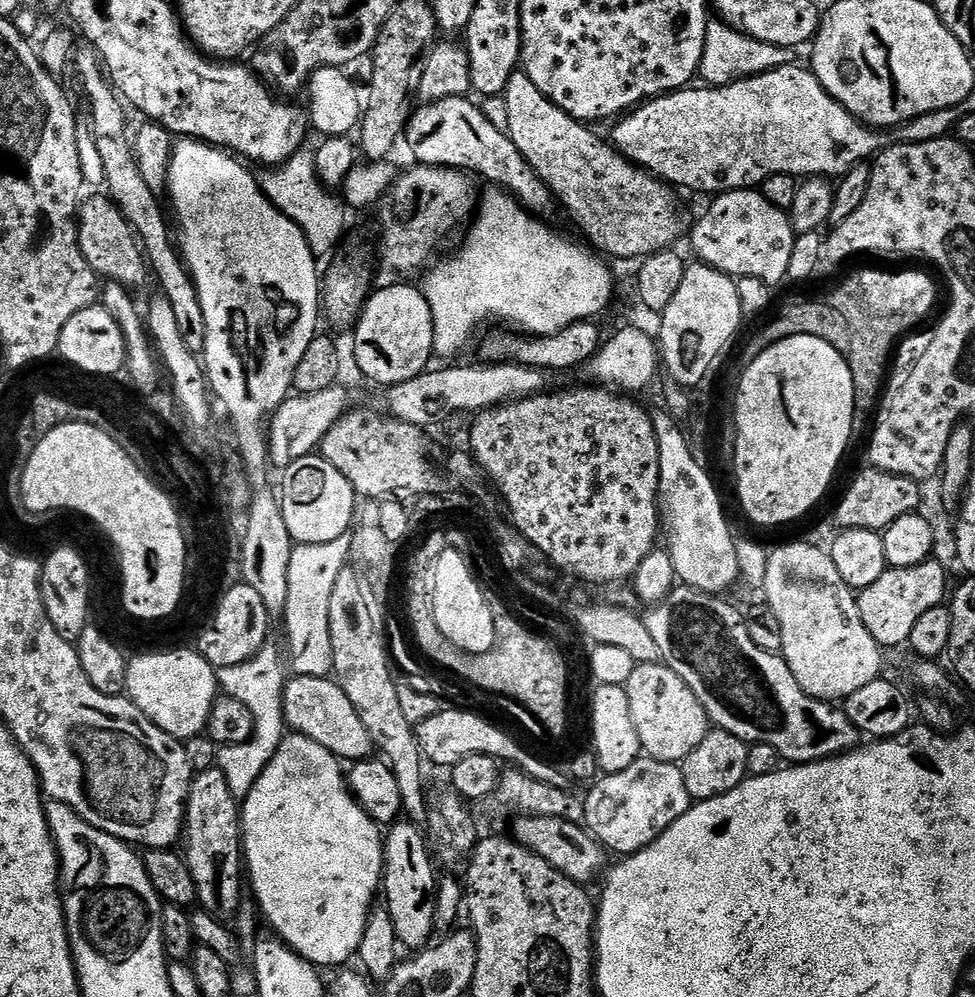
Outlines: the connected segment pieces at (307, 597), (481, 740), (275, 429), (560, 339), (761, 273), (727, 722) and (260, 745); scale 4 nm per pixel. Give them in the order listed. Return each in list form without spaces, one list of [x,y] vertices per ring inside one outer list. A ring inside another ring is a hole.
[[[352,536],[334,538],[334,542],[296,544],[290,554],[290,590],[282,617],[292,660],[292,672],[308,677],[329,677],[333,671],[333,643],[330,642],[330,594],[338,574],[349,563]]]
[[[444,706],[441,707],[438,714],[426,718],[426,722],[415,725],[415,730],[421,757],[429,765],[437,764],[440,768],[451,770],[464,758],[469,758],[470,755],[490,755],[504,764],[505,762],[516,764],[512,766],[515,766],[532,780],[546,782],[555,788],[567,789],[569,787],[570,780],[563,767],[562,769],[555,768],[554,765],[539,760],[534,753],[527,752],[510,733],[503,732],[498,725],[491,724],[486,717],[479,716],[476,712],[467,712],[464,708]]]
[[[341,386],[307,394],[292,394],[274,413],[268,426],[268,454],[277,469],[289,468],[298,458],[311,456],[320,447],[324,435],[349,411],[348,392]]]
[[[579,320],[571,324],[566,330],[562,330],[553,336],[530,336],[527,334],[520,335],[512,330],[504,330],[508,332],[492,332],[480,344],[480,352],[484,355],[483,359],[490,364],[507,364],[515,362],[522,366],[530,366],[531,368],[538,368],[541,370],[549,370],[554,368],[560,372],[566,368],[576,368],[585,365],[591,360],[592,355],[600,348],[602,343],[602,335],[600,336],[600,328],[596,322],[592,320]]]
[[[739,188],[736,192],[719,193],[713,200],[716,201],[705,210],[704,217],[697,222],[696,229],[692,232],[692,248],[700,255],[697,257],[711,268],[733,278],[758,278],[773,286],[785,283],[797,237],[797,233],[792,231],[789,213],[771,204],[760,190]]]
[[[677,586],[660,603],[651,605],[643,613],[643,618],[646,630],[650,630],[654,642],[658,645],[661,661],[667,664],[670,670],[674,670],[674,674],[678,674],[678,678],[682,678],[682,682],[686,682],[690,690],[694,690],[694,698],[702,702],[702,710],[706,710],[709,721],[715,727],[734,734],[734,738],[749,746],[770,746],[778,753],[781,761],[792,766],[827,760],[829,756],[851,752],[861,743],[862,733],[856,729],[854,722],[850,722],[843,707],[807,696],[802,686],[798,686],[783,655],[758,650],[746,630],[744,616],[736,613],[719,595]]]
[[[266,646],[252,660],[238,666],[226,666],[219,669],[218,680],[221,685],[228,684],[227,691],[241,700],[250,714],[253,715],[253,734],[248,741],[241,744],[225,744],[218,752],[218,767],[229,782],[230,790],[237,798],[250,794],[254,782],[266,770],[270,758],[278,750],[286,735],[284,723],[284,660],[273,646]]]

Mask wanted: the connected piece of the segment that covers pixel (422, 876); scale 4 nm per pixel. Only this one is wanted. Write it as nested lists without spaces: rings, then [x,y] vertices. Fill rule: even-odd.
[[[397,822],[387,829],[384,840],[384,879],[382,881],[382,900],[386,905],[390,918],[394,922],[396,939],[408,950],[420,950],[433,939],[432,932],[436,927],[436,890],[438,887],[438,875],[434,869],[434,857],[430,851],[429,841],[425,839],[425,833],[417,825],[411,822]]]

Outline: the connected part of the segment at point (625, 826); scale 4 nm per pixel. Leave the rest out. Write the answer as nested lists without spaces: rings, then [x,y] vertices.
[[[645,756],[626,766],[626,770],[601,775],[587,790],[588,796],[583,797],[583,827],[591,832],[609,853],[617,852],[617,857],[620,858],[632,856],[638,850],[653,844],[671,824],[678,822],[678,818],[682,818],[682,814],[686,814],[694,803],[686,790],[684,771],[677,763],[663,763]]]

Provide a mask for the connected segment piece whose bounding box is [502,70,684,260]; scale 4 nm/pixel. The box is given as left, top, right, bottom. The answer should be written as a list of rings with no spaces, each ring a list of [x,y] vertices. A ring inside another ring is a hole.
[[[523,70],[512,72],[502,93],[503,100],[506,108],[504,124],[511,140],[523,154],[524,160],[546,182],[557,201],[566,206],[577,226],[600,251],[614,258],[641,260],[675,245],[673,243],[684,230],[684,222],[678,210],[675,191],[669,185],[625,159],[615,145],[605,137],[600,138],[589,129],[589,125],[555,106]]]

